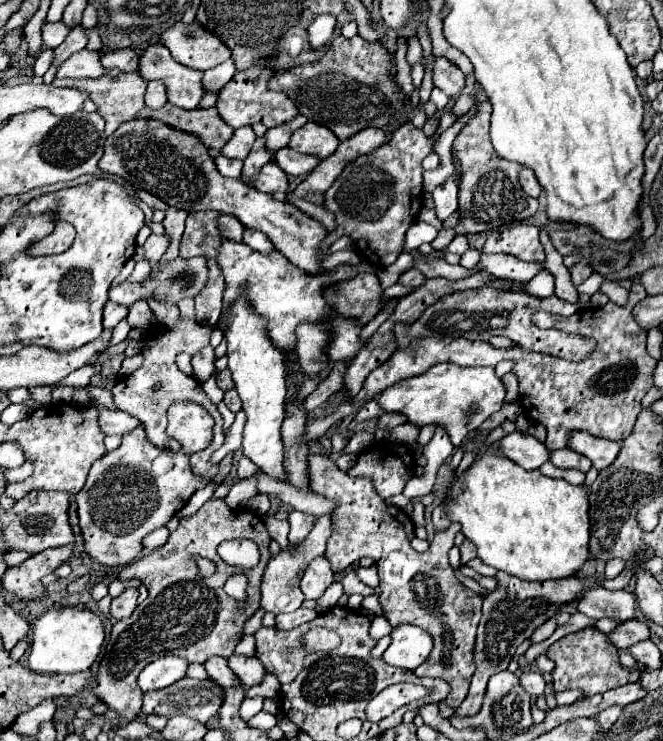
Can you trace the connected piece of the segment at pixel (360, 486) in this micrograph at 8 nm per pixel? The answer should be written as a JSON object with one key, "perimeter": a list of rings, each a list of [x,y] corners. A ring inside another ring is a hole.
{"perimeter":[[[308,454],[308,480],[310,480],[310,490],[316,490],[318,494],[338,502],[338,508],[332,514],[334,516],[334,536],[330,536],[330,542],[326,546],[326,558],[330,560],[332,572],[340,572],[364,556],[370,556],[376,562],[376,568],[380,574],[380,590],[382,590],[380,604],[384,608],[388,622],[392,626],[398,626],[398,624],[420,626],[426,632],[430,632],[430,636],[434,638],[434,648],[430,652],[430,658],[416,670],[416,676],[444,678],[452,688],[446,704],[452,708],[458,708],[468,694],[470,678],[474,674],[472,648],[476,640],[476,628],[482,616],[482,596],[462,586],[462,582],[454,576],[452,566],[448,564],[448,552],[454,546],[456,534],[460,532],[458,524],[450,524],[446,532],[436,532],[436,538],[430,550],[420,554],[412,550],[412,546],[408,544],[408,540],[414,538],[414,522],[400,508],[388,506],[384,498],[378,496],[374,482],[370,478],[352,478],[346,472],[338,470],[330,458],[324,458],[322,454]]]}

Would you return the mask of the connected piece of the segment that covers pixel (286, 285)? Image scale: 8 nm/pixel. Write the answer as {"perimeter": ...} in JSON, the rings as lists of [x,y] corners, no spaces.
{"perimeter":[[[224,238],[222,246],[218,248],[218,266],[226,280],[222,314],[218,320],[218,328],[222,332],[226,330],[226,316],[236,296],[246,296],[254,312],[268,320],[266,330],[268,330],[272,344],[276,348],[280,346],[284,352],[290,352],[296,348],[294,330],[302,320],[308,320],[308,322],[328,320],[332,324],[332,342],[328,344],[328,356],[332,362],[350,360],[360,352],[364,342],[360,342],[358,334],[362,328],[358,328],[354,320],[342,320],[322,298],[320,288],[318,288],[318,278],[306,272],[300,272],[300,268],[290,264],[290,260],[286,260],[286,256],[282,256],[278,250],[274,250],[272,254],[260,254],[242,242],[232,242]]]}

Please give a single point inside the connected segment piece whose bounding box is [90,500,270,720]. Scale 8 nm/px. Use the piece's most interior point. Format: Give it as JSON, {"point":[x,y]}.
{"point":[186,615]}

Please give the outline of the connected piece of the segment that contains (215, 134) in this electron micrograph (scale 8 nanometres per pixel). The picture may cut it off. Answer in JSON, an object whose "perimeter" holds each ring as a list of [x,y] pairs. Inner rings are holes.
{"perimeter":[[[170,102],[160,108],[160,110],[150,110],[148,106],[142,108],[136,118],[146,118],[146,120],[160,120],[164,124],[168,124],[170,128],[194,134],[206,148],[214,148],[214,150],[222,150],[224,144],[230,140],[232,136],[232,128],[220,120],[216,108],[208,108],[208,110],[182,110],[182,108],[174,108]]]}

